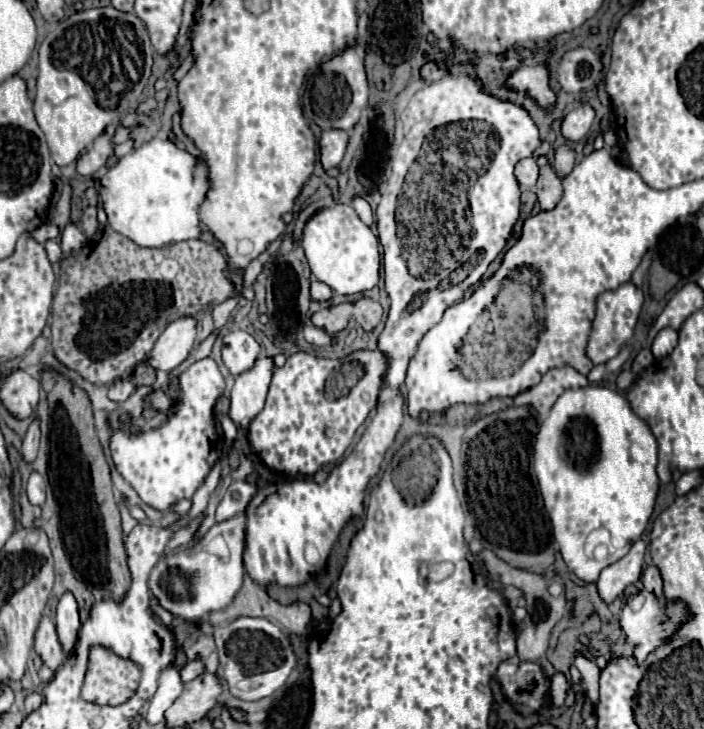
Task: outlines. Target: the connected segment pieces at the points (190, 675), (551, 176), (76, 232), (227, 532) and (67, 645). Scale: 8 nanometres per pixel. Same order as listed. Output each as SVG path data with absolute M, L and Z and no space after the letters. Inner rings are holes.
M195 658L195 660L189 660L183 668L181 668L181 680L183 682L189 682L189 680L193 680L193 678L197 678L197 676L201 676L205 672L205 664L203 664L203 660L201 658Z
M539 156L537 166L539 166L537 198L539 198L541 210L551 210L559 202L559 198L563 194L563 186L561 186L561 180L557 178L557 174L553 172L551 162L549 162L547 156Z
M69 222L65 226L65 230L61 232L61 248L63 248L63 254L71 254L71 252L77 252L83 244L85 244L85 234L81 232L81 228L75 224L75 222Z
M235 514L229 520L217 522L191 548L173 556L163 556L149 576L149 590L159 598L161 606L175 614L177 620L203 618L213 610L229 606L243 584L243 554L245 548L245 514Z
M69 592L63 594L59 604L57 604L55 626L57 626L57 636L59 636L59 642L63 646L63 652L69 654L77 642L77 632L81 628L77 602L75 602L73 594L69 594Z

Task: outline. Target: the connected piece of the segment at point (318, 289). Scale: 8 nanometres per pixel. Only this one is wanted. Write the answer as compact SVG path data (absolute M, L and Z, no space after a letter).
M315 278L311 280L311 298L313 298L313 300L319 300L319 302L329 300L331 294L333 294L333 290L331 290L329 286L325 286L323 282L319 282L319 280L315 280Z

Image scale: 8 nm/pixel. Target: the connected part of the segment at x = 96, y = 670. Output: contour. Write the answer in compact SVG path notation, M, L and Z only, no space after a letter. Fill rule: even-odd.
M93 646L81 696L101 706L119 706L135 694L139 678L141 668L135 662L113 654L109 648Z

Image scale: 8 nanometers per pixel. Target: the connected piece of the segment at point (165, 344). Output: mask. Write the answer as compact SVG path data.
M185 316L171 322L149 352L149 364L155 370L173 370L187 358L195 344L195 334L195 318Z

